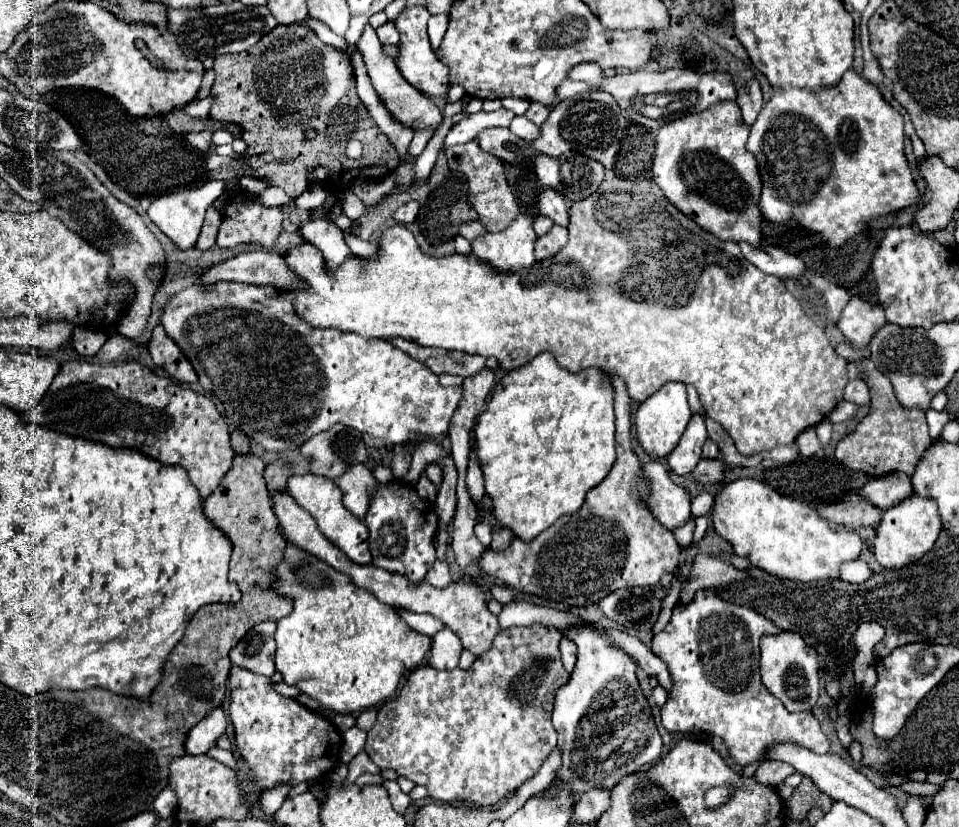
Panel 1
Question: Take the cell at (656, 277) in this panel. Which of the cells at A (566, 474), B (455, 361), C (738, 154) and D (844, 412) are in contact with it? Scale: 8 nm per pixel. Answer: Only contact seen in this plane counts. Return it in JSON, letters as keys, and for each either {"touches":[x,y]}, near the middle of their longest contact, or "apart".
{"A":{"touches":[560,365]},"B":{"touches":[439,347]},"C":{"touches":[690,218]},"D":{"touches":[833,409]}}

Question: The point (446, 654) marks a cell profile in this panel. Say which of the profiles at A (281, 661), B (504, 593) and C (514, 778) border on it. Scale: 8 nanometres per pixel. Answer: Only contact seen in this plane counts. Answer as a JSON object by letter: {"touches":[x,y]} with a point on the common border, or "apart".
{"A":{"touches":[429,649]},"B":"apart","C":{"touches":[439,669]}}

